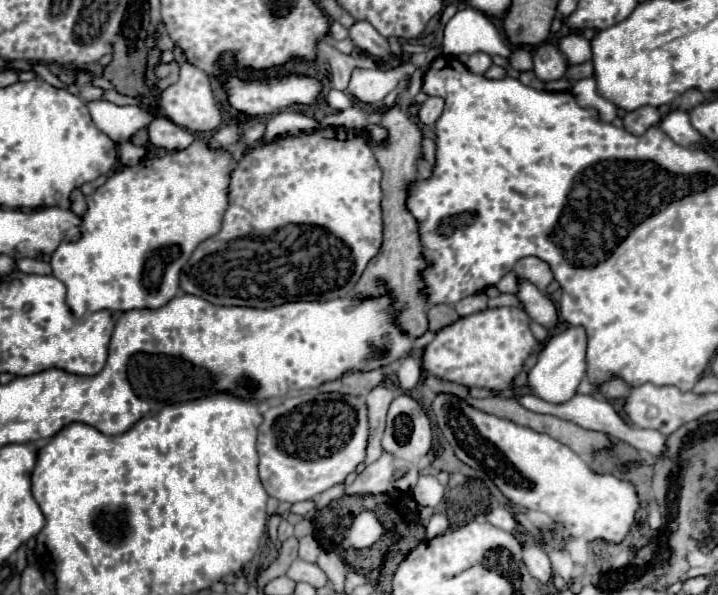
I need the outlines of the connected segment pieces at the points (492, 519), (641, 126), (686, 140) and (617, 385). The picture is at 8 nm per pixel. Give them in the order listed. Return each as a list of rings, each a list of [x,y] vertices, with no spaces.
[[[494,508],[494,510],[490,510],[490,512],[486,514],[486,520],[488,520],[490,524],[494,524],[496,528],[506,530],[506,532],[512,532],[514,526],[516,526],[516,522],[514,522],[514,518],[510,516],[510,510],[508,510],[508,508]]]
[[[642,106],[634,112],[626,112],[624,116],[624,128],[628,132],[634,132],[634,136],[640,136],[642,132],[646,132],[646,128],[656,126],[660,122],[660,112],[654,106]]]
[[[672,110],[670,114],[666,114],[660,122],[660,128],[676,144],[682,144],[682,146],[692,146],[692,144],[698,144],[702,140],[700,132],[690,124],[688,112],[684,112],[684,110]]]
[[[610,380],[610,382],[606,382],[600,390],[602,390],[602,394],[604,394],[608,400],[620,400],[620,398],[624,398],[624,394],[628,392],[628,386],[626,386],[622,380]]]

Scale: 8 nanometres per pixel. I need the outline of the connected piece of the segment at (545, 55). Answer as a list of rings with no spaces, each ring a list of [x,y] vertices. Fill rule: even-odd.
[[[540,44],[536,48],[534,54],[534,74],[542,80],[542,82],[550,82],[550,80],[560,80],[566,76],[568,64],[564,60],[564,56],[560,54],[560,50],[552,44]]]

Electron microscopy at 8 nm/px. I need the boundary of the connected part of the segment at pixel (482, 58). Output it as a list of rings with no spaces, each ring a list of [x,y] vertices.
[[[472,54],[468,56],[466,68],[472,70],[474,74],[484,74],[484,70],[490,66],[490,56],[488,54]]]

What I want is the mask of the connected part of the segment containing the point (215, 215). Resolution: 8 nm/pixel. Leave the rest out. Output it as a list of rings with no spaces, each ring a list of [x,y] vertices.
[[[196,138],[188,148],[168,152],[162,160],[144,158],[138,166],[114,172],[104,186],[86,196],[88,210],[80,222],[80,238],[62,242],[50,260],[52,276],[66,286],[66,302],[74,318],[80,320],[104,308],[114,312],[160,308],[172,300],[180,290],[178,276],[182,266],[192,256],[194,248],[202,240],[214,236],[222,224],[226,188],[234,166],[236,160],[230,152],[222,148],[210,150],[204,146],[204,138]]]

